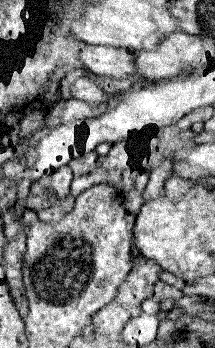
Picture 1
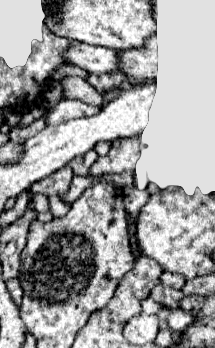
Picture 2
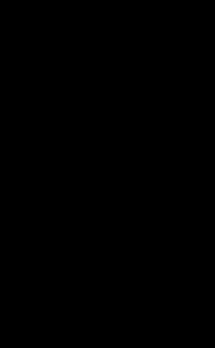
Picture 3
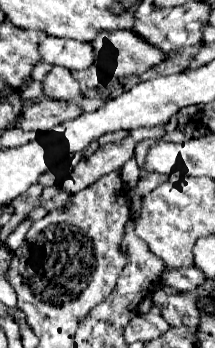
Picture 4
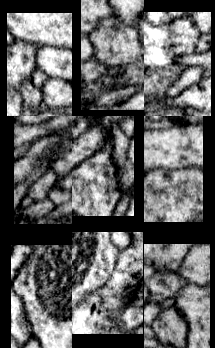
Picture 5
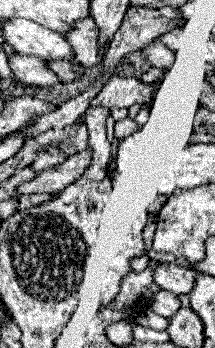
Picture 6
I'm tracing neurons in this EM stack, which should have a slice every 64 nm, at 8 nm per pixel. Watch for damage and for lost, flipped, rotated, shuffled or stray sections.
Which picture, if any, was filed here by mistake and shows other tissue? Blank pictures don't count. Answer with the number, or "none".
none

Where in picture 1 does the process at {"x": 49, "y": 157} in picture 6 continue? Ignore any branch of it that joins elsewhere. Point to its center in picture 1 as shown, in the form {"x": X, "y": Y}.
{"x": 57, "y": 186}

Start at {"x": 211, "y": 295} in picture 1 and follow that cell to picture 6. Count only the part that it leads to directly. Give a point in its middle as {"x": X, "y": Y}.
{"x": 179, "y": 280}

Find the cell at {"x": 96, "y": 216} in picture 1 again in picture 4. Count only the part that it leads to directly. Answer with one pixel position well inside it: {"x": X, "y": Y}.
{"x": 70, "y": 262}

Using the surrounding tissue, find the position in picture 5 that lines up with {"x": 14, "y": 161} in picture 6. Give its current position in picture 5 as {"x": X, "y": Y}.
{"x": 37, "y": 158}

